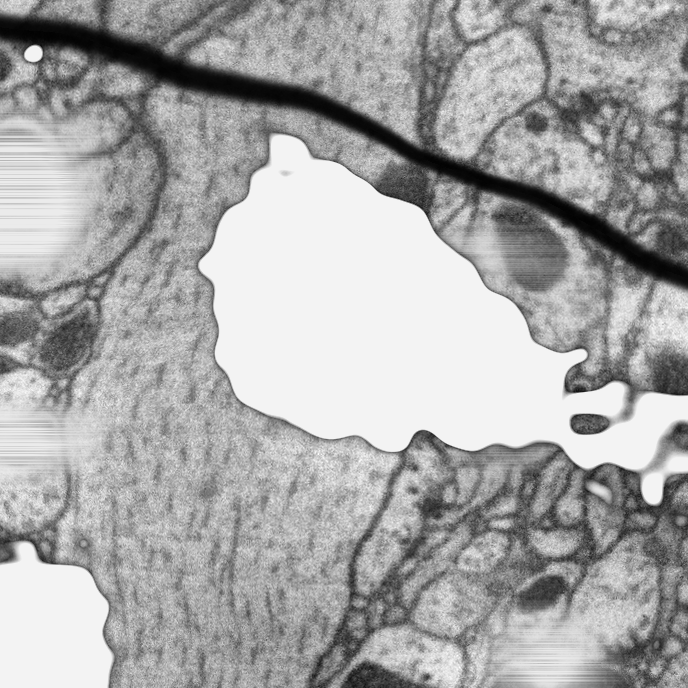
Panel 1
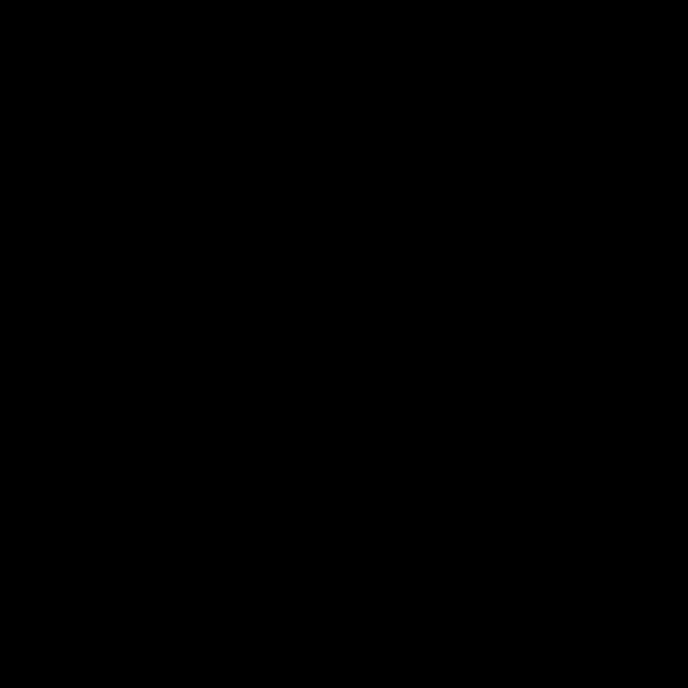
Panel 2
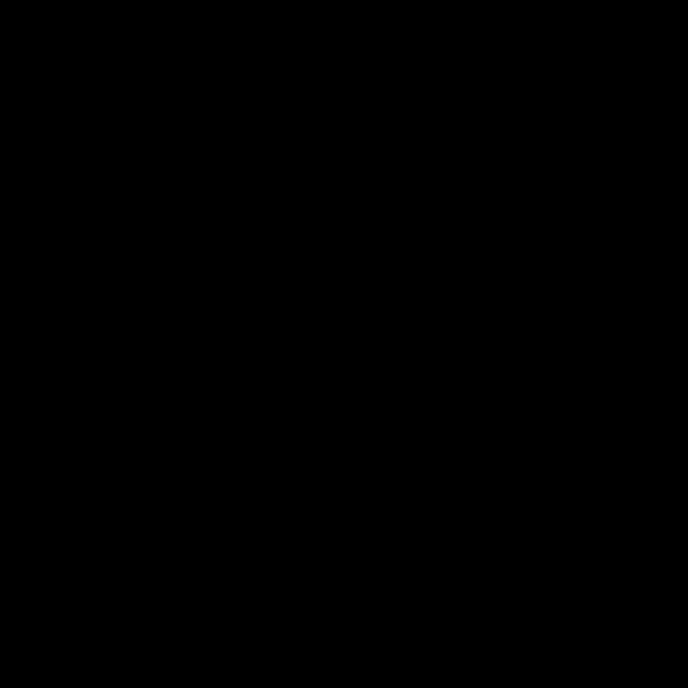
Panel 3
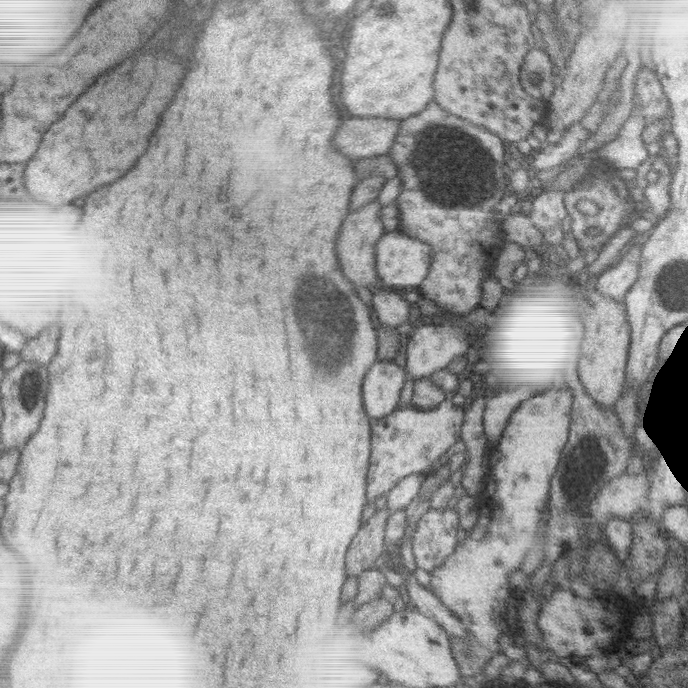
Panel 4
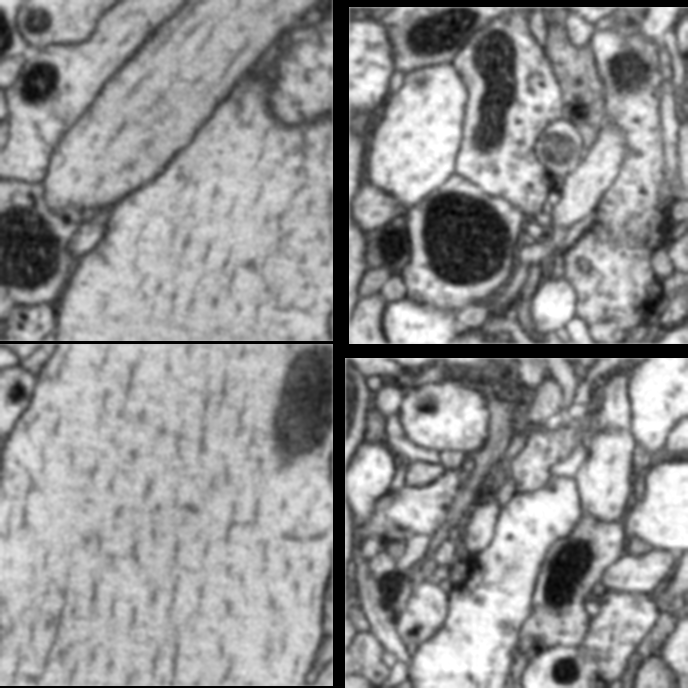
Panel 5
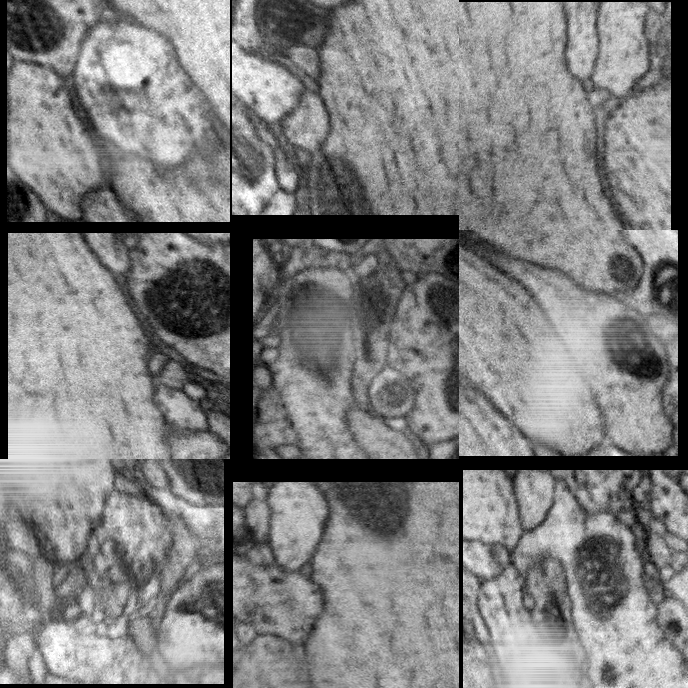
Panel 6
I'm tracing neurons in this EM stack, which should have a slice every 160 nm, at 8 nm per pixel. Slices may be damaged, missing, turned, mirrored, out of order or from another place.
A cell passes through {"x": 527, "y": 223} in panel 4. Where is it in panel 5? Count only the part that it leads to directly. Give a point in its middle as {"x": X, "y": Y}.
{"x": 565, "y": 373}

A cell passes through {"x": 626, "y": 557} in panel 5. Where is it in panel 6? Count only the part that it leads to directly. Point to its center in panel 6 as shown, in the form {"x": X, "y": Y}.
{"x": 478, "y": 558}

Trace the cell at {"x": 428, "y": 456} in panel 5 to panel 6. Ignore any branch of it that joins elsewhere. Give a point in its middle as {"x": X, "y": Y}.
{"x": 282, "y": 206}

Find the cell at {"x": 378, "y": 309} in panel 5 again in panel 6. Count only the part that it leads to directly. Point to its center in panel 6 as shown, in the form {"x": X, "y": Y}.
{"x": 306, "y": 130}

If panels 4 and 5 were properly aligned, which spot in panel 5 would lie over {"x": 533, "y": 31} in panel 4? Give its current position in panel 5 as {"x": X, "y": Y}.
{"x": 564, "y": 98}

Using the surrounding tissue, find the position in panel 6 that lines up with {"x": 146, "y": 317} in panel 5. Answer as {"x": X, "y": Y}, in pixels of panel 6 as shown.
{"x": 57, "y": 330}

